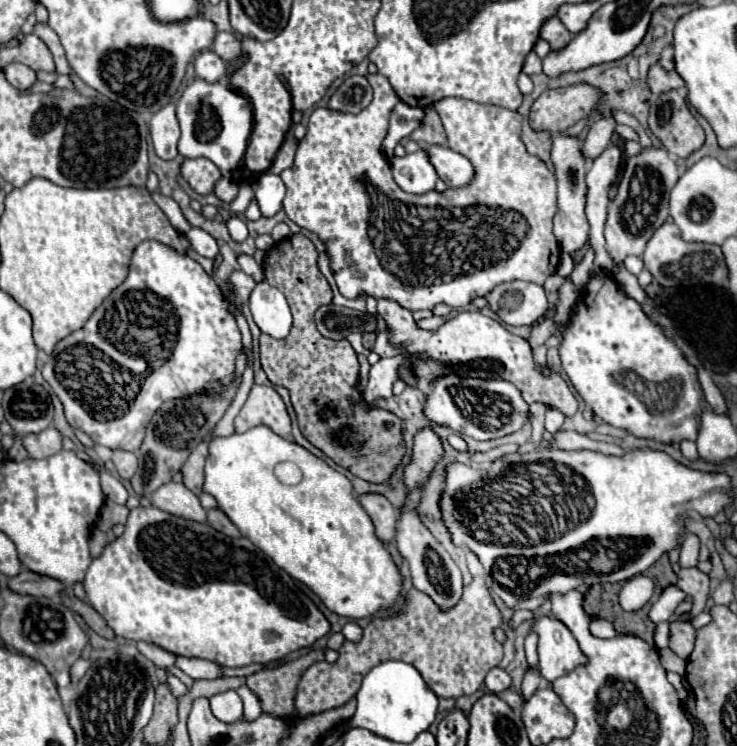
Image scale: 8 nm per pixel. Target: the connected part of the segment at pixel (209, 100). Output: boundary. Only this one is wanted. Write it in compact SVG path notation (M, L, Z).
M195 79L185 87L177 101L177 119L181 125L179 153L191 159L207 157L221 169L223 177L231 177L245 155L253 127L253 109L249 99L235 91L229 83L209 83L205 79Z

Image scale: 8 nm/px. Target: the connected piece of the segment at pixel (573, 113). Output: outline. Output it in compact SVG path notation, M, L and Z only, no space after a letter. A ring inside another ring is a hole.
M571 85L541 93L529 113L533 131L559 133L581 119L587 119L599 99L599 89L591 85Z

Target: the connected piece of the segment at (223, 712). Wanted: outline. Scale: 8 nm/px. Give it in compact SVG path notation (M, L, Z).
M225 691L211 697L211 711L221 717L225 723L239 721L243 715L243 701L237 691Z

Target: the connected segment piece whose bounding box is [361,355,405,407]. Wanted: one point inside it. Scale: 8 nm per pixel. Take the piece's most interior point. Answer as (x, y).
(383, 374)

